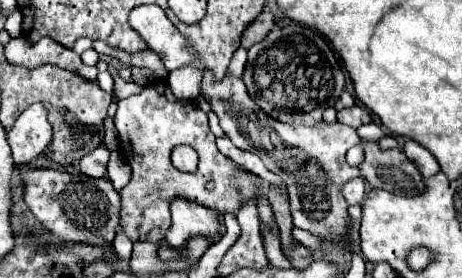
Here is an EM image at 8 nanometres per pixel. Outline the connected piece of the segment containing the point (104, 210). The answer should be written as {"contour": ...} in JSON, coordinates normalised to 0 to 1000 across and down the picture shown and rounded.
{"contour":[[[65,608],[48,615],[48,658],[56,673],[52,723],[74,781],[91,802],[100,831],[108,831],[130,867],[156,874],[190,874],[190,881],[242,881],[251,831],[260,824],[260,694],[242,673],[234,637],[165,637],[156,651],[156,622],[126,615],[126,608]]]}

